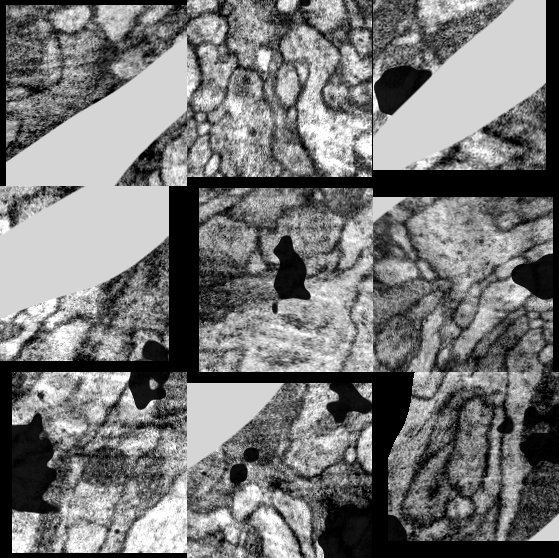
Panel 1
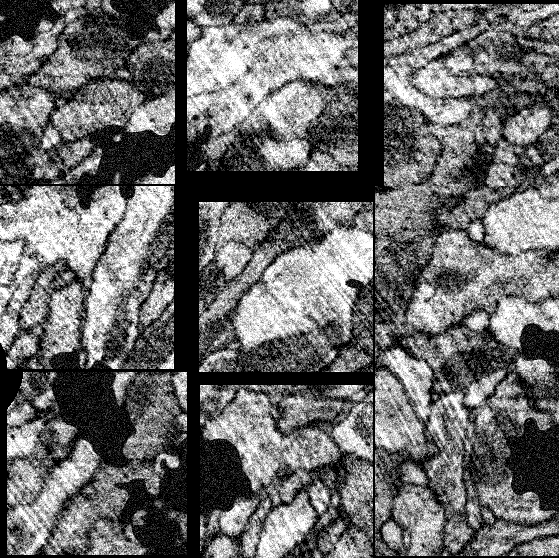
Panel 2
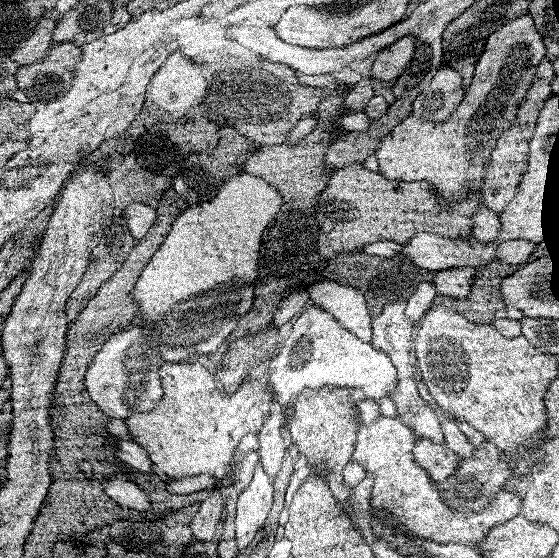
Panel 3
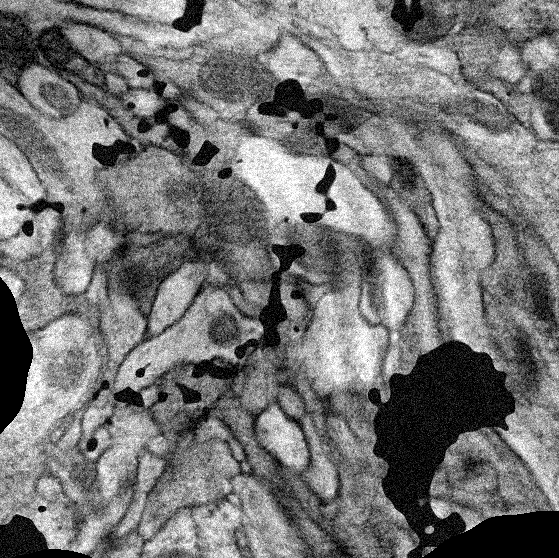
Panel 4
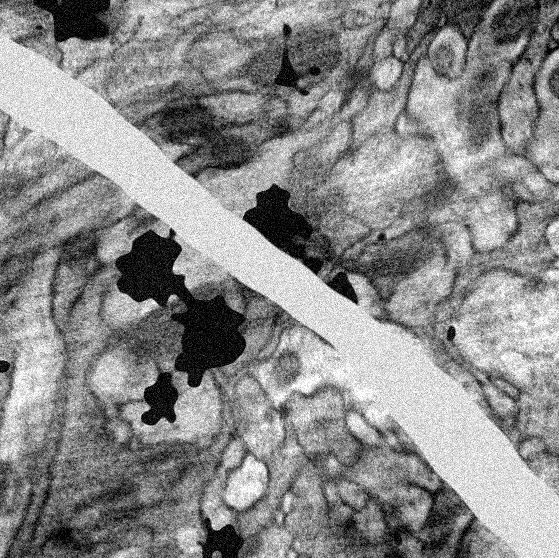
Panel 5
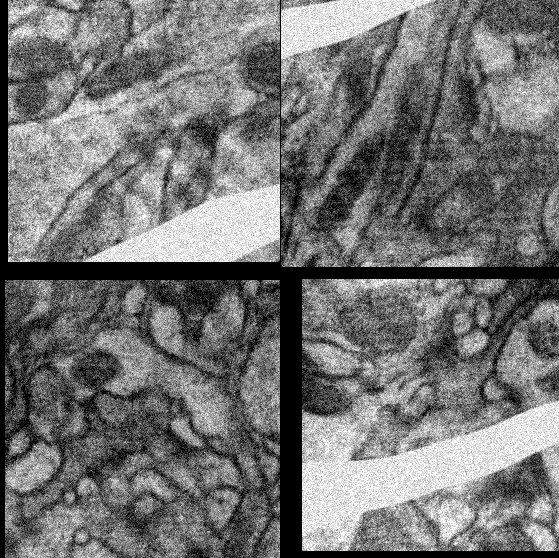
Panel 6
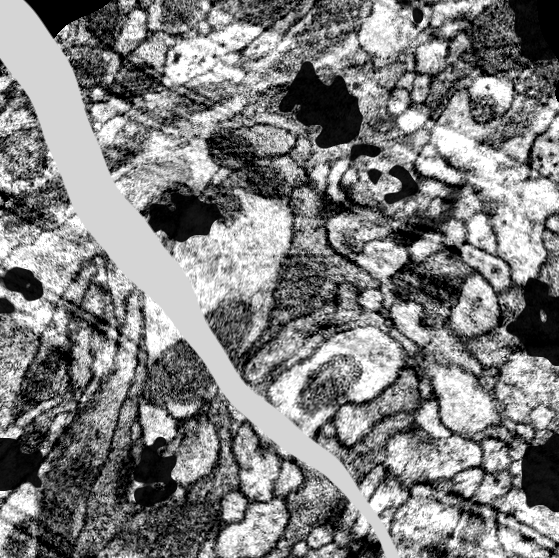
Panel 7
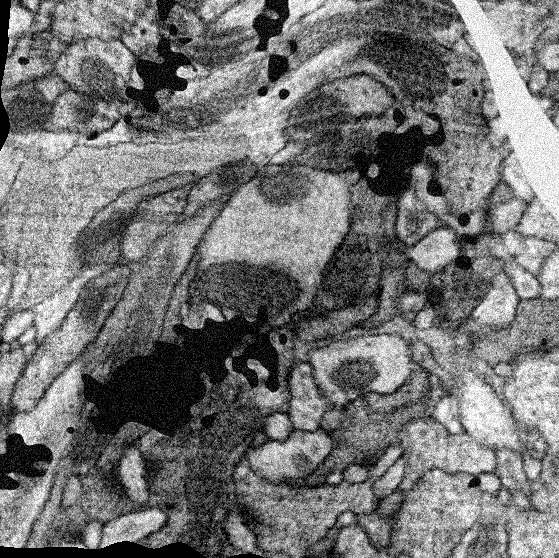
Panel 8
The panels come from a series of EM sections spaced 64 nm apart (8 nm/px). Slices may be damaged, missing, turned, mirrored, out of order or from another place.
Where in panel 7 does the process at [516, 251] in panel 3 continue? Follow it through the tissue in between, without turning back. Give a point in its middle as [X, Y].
[495, 152]

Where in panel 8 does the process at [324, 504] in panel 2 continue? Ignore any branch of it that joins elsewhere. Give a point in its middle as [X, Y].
[308, 400]

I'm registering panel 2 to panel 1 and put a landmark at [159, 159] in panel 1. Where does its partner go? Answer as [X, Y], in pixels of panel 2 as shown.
[480, 217]

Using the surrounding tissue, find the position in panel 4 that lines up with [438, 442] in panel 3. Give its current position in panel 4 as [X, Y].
[87, 430]

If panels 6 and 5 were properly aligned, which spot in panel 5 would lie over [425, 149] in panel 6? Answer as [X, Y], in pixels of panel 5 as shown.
[52, 471]

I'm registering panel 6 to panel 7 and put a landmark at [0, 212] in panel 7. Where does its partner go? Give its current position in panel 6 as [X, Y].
[88, 79]

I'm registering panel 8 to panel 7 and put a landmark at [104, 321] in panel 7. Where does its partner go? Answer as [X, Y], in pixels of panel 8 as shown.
[167, 217]

